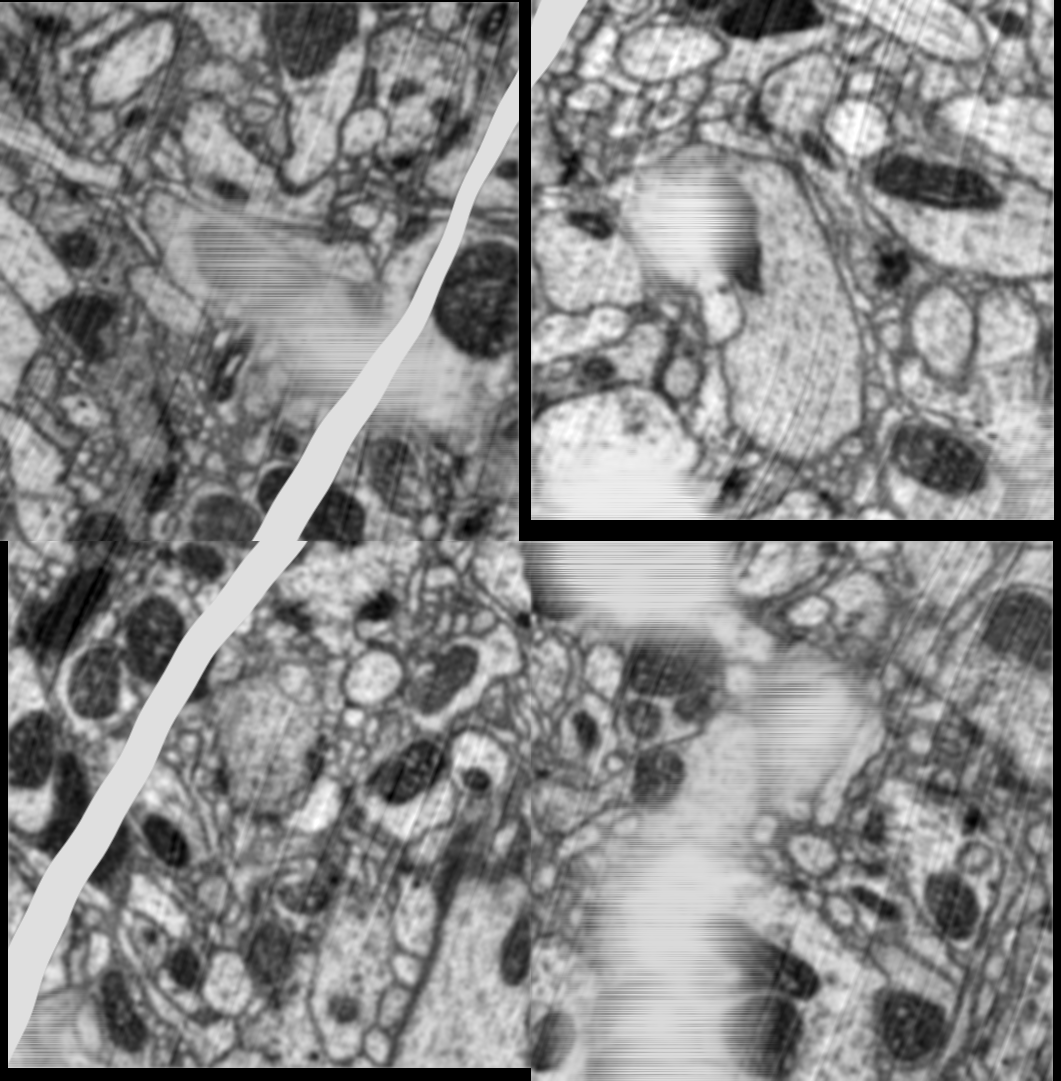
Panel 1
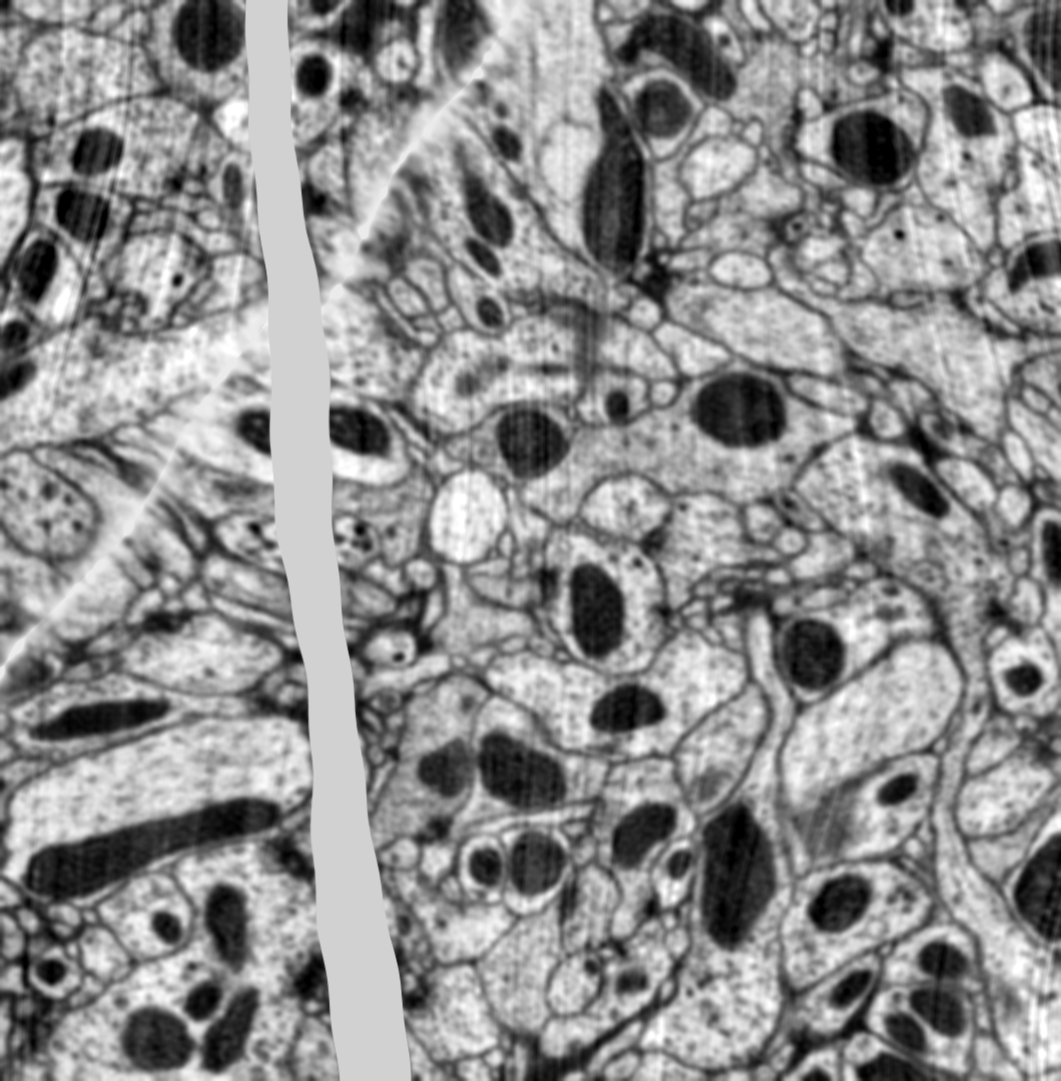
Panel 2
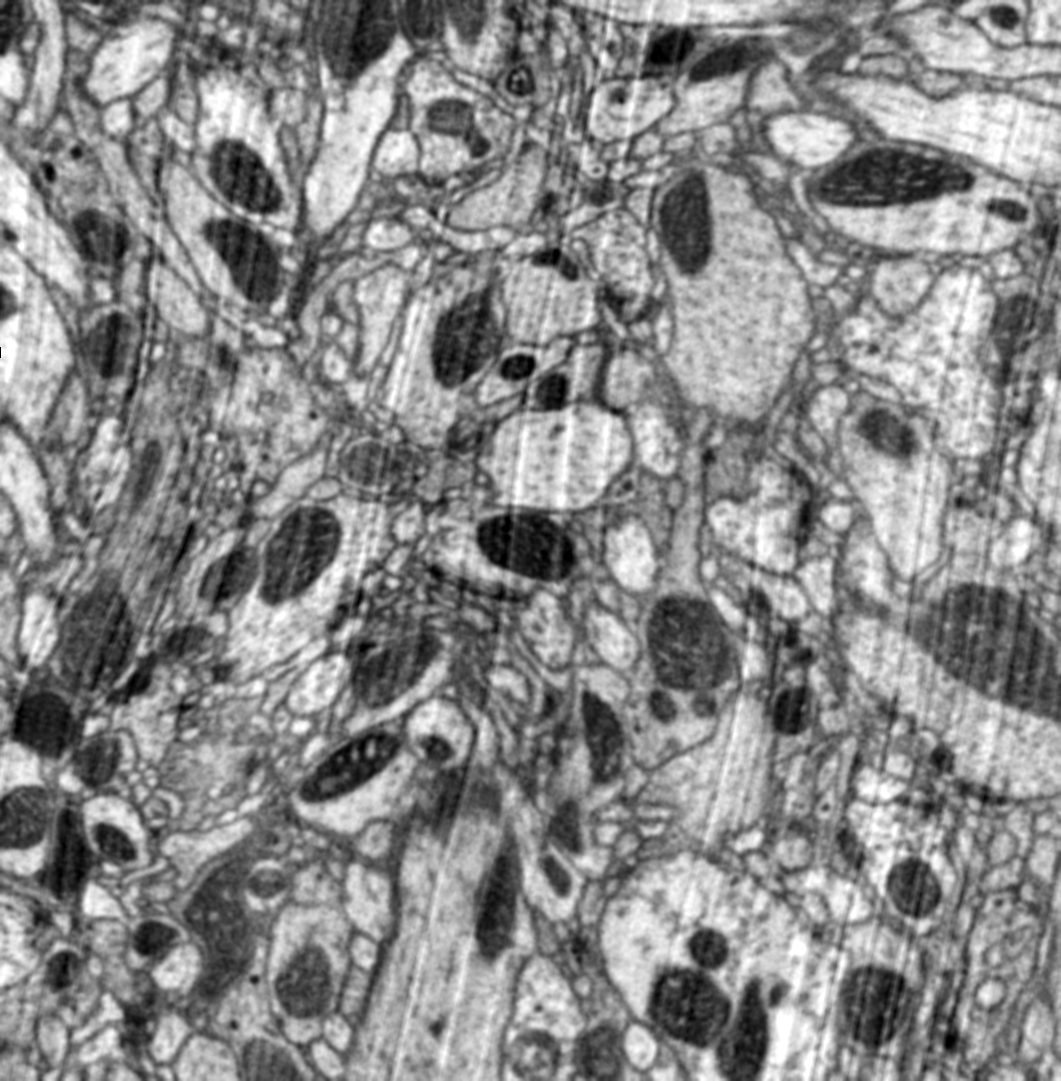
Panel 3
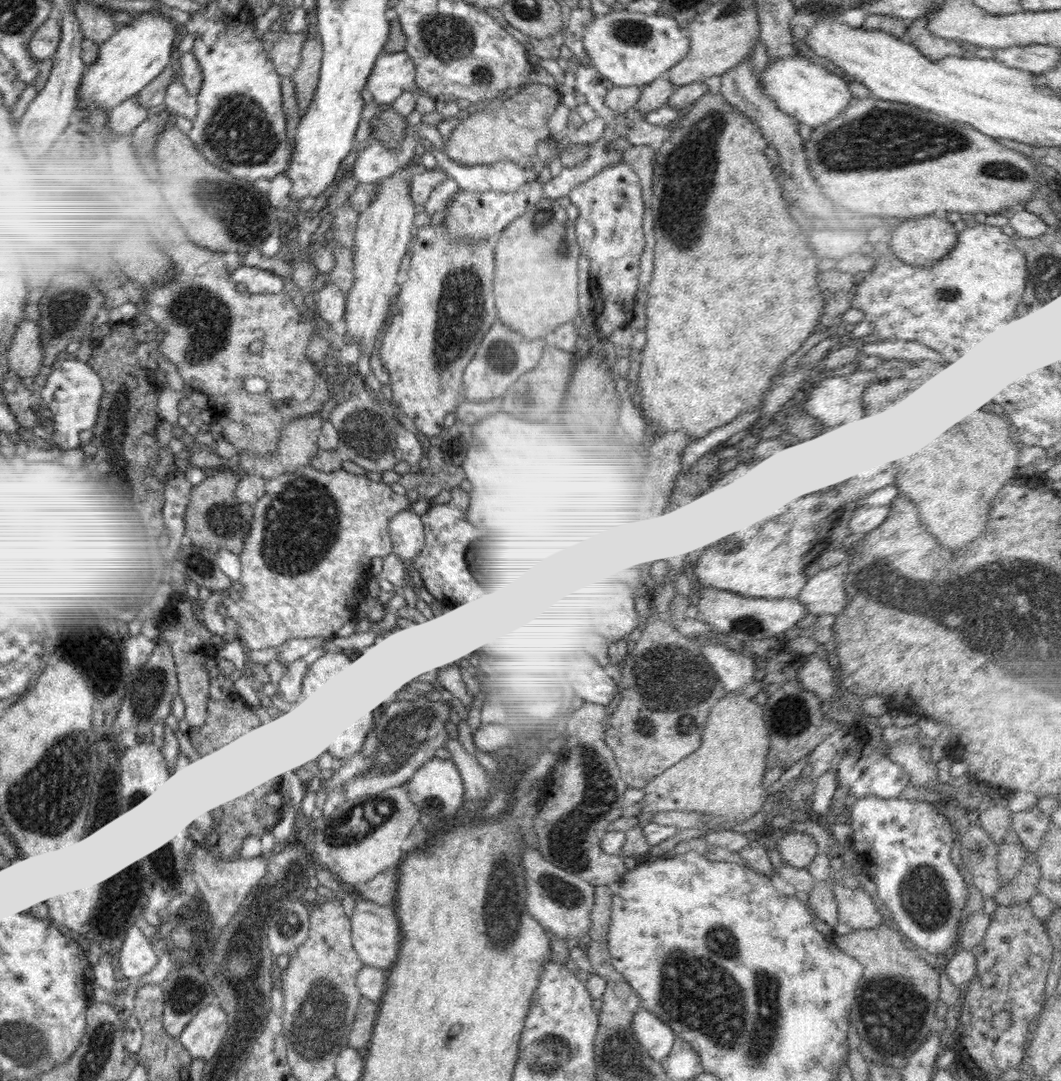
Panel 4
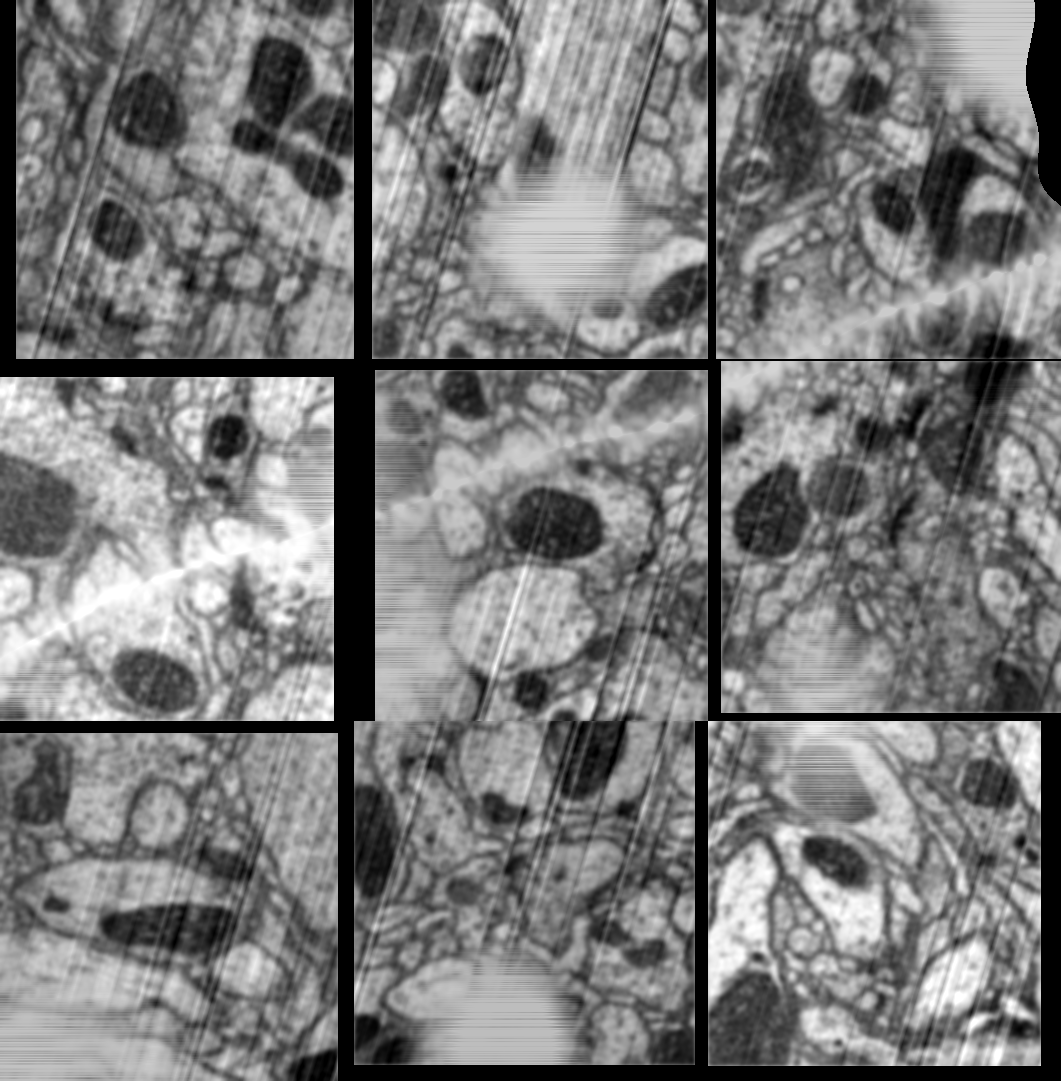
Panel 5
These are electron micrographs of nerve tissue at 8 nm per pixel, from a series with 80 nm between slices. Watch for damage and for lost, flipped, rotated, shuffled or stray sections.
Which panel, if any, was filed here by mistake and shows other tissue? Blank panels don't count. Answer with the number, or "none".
2

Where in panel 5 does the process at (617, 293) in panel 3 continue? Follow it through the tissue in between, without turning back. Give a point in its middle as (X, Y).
(440, 836)

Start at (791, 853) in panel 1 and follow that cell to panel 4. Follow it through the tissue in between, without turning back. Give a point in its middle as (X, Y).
(798, 849)

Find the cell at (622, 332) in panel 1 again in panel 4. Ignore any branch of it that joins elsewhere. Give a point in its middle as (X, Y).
(501, 356)

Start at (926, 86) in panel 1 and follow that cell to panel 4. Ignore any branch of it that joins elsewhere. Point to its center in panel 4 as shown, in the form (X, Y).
(935, 48)

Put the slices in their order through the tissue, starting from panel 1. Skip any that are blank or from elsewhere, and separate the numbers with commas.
1, 5, 3, 4

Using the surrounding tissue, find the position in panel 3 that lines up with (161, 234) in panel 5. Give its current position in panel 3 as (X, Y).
(872, 889)

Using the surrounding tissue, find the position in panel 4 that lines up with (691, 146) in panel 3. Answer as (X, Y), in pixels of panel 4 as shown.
(709, 95)

